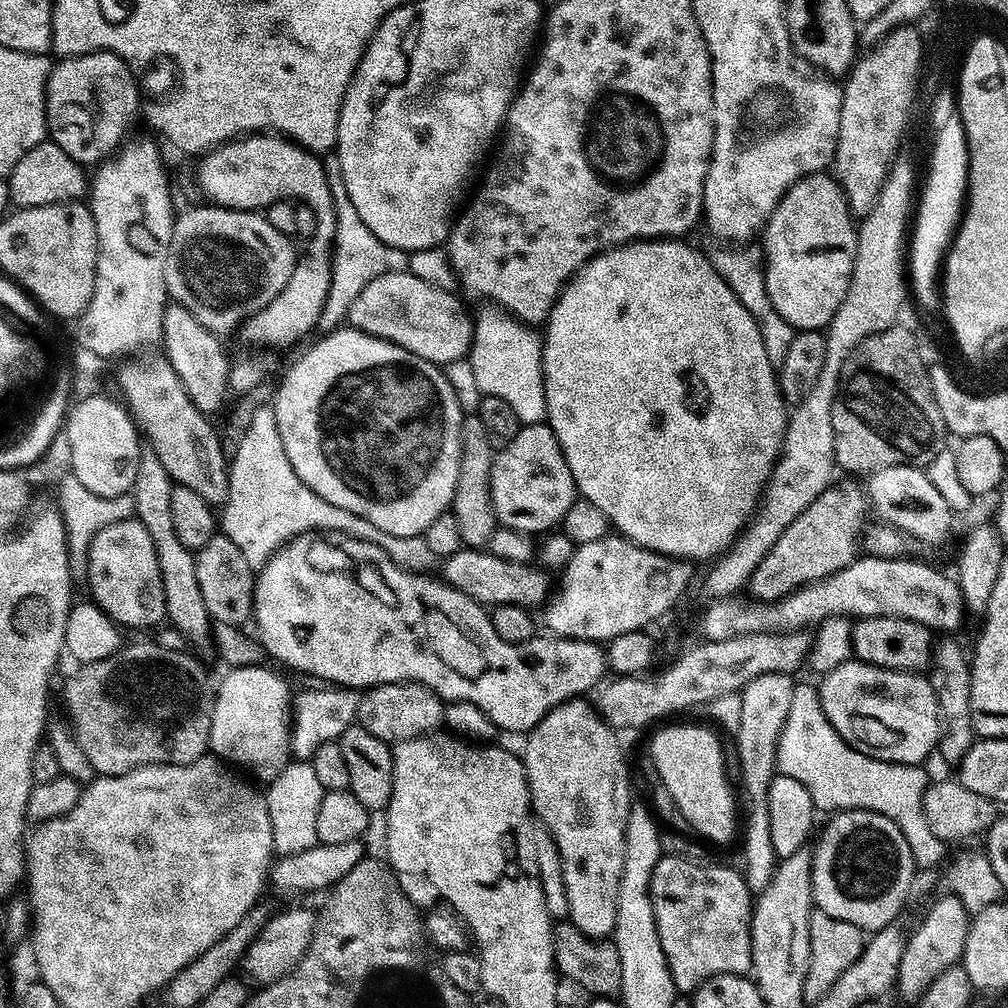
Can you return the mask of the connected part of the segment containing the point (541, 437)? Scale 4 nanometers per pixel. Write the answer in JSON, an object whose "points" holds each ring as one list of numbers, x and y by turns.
{"points":[[547,423,521,427,514,441,495,453,491,468,491,496,503,523,514,531,544,534,557,527,558,518,570,510,578,493,557,436]]}

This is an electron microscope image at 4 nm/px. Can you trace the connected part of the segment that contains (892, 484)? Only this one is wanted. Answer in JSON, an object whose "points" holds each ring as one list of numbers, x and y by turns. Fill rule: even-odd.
{"points":[[911,464,883,467,871,473,867,480,864,488,869,505,881,523,897,528,907,537,914,537,928,546,940,546,949,538,954,513,946,498,935,489,925,469]]}

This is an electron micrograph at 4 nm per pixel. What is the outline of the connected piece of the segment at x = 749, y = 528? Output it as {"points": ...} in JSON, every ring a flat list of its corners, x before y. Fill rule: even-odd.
{"points":[[903,158,897,159,895,163,893,163,892,167,888,169,888,176,884,180,884,185,882,186,880,193,878,194,876,201,874,202,874,206,870,209,867,216,863,217,859,221,858,231,856,233,856,261,854,262,854,266,852,267,852,277,850,278,850,282,848,283,848,289,846,290,846,294,842,298,842,302,838,306,838,310,834,314,834,318,828,324,827,331,830,333,825,335,824,341,826,342,826,358,822,362,822,374,818,374,818,382,814,382,814,386,810,389,810,394,806,394,806,398,802,398,802,402,798,402,791,409,790,415,787,417,786,423,784,425,784,443,780,449,779,457,776,461,774,467,772,467,772,474,768,477,768,483,764,485,762,489,762,495,757,503,755,512,752,513,751,516,748,517,748,523,744,525,743,528,740,529,737,537,733,540,732,545,730,545,725,552,720,553,719,556,715,557,711,561,710,567,712,569,709,570,708,573,704,576,704,588,709,592,712,598,721,598,721,597,735,597,737,593,740,591,739,588,743,589,749,578,754,574,754,570,758,566,758,562,762,562,762,558,766,558,766,554,772,549,774,546,774,542,778,542,778,538,782,538,782,530,786,530,786,526,790,526,790,522,794,522,794,518,798,518,798,514,802,514,802,510,806,510,806,506,810,506,810,502,814,502,814,498,818,498,818,494,822,494,828,489,828,485,833,483,834,477,832,476,835,472,838,472,838,465,836,462,836,455,834,454,834,418,832,417,832,411,834,410,834,398,836,397,836,391,838,390,838,386,840,385,840,375,842,374,842,366,846,363,846,361,850,358,850,354,855,348,858,347,862,341,866,338,870,338,874,334,878,334,882,330,886,330,887,328,893,327,897,323,896,315,900,312,900,307,904,304,904,286,906,290,906,266,904,270,904,256,906,260,906,236,904,240,904,231,906,233,910,228,910,216,908,220,908,211,910,213,914,208,914,198,912,202,912,187,916,184,916,176,912,173,912,164,908,160,903,160]]}

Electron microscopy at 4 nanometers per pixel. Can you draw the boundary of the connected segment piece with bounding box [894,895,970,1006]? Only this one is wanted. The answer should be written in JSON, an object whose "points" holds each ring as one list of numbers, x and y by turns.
{"points":[[947,895,940,899,942,900,937,904,929,906,928,913,920,920,920,925,913,932,911,929,910,935,904,942,904,953,902,962,898,966,894,992,895,995,900,995,908,1006,915,1005,930,986,930,982,938,978,938,974,942,974,948,968,957,967,964,954,970,913,954,896]]}

